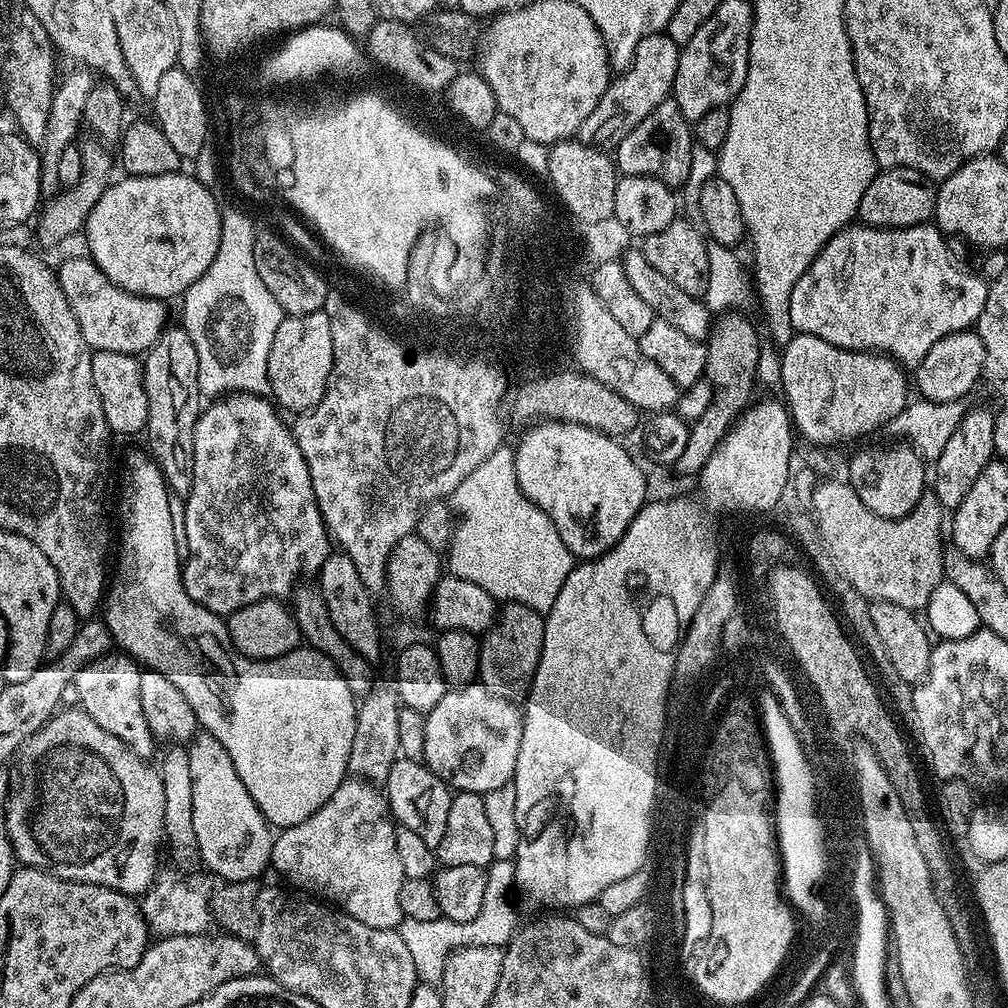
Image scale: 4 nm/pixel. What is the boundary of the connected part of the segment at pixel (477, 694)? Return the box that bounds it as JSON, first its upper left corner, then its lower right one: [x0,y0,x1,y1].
[422,682,524,794]

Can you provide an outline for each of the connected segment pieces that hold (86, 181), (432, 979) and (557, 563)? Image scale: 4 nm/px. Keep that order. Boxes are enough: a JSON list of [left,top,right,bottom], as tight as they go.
[[36,138,114,248],[399,860,516,985],[446,446,574,614]]

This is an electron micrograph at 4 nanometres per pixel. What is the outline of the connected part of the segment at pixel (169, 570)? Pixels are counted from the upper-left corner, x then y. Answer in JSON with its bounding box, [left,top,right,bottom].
[102,451,358,830]

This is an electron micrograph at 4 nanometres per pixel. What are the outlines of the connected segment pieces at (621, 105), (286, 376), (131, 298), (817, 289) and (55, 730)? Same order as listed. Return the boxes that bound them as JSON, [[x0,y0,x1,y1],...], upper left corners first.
[[578,32,681,150],[268,310,334,413],[58,255,169,357],[790,222,989,370],[2,707,165,898]]

